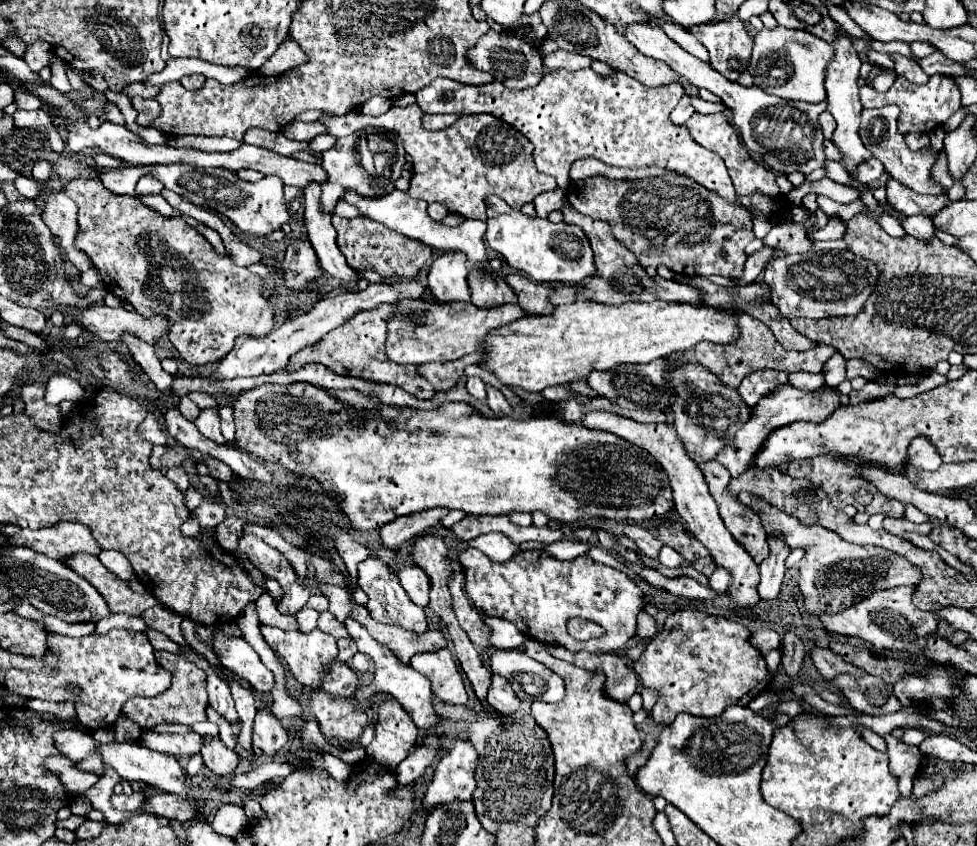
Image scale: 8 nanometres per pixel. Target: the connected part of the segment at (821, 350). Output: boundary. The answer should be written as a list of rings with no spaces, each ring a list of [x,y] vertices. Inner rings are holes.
[[[737,313],[737,323],[741,323],[741,335],[727,345],[717,345],[717,343],[709,343],[709,341],[701,341],[695,347],[695,357],[701,365],[705,365],[709,371],[717,373],[721,377],[721,381],[727,387],[737,389],[741,385],[741,379],[745,379],[745,375],[759,371],[759,369],[775,369],[775,371],[785,371],[785,373],[793,373],[793,371],[811,371],[811,373],[819,373],[823,369],[823,363],[837,353],[835,347],[831,345],[819,345],[811,351],[785,351],[781,347],[781,343],[773,337],[771,329],[761,323],[759,319],[747,315],[747,313]]]

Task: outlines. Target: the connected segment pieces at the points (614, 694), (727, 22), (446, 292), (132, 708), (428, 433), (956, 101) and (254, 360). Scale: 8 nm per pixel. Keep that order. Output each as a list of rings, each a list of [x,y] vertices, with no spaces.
[[[545,645],[545,649],[563,661],[569,661],[581,669],[595,671],[597,667],[603,669],[607,681],[605,681],[605,693],[611,699],[627,701],[637,691],[637,675],[635,671],[625,663],[625,659],[617,653],[573,653],[561,645]]]
[[[725,17],[717,23],[705,23],[689,27],[709,51],[711,67],[717,69],[731,81],[737,81],[743,71],[747,71],[751,59],[753,39],[745,23],[737,17]]]
[[[451,251],[437,257],[429,271],[429,291],[441,303],[469,301],[465,255]]]
[[[157,651],[157,661],[161,667],[173,673],[171,687],[155,697],[135,697],[129,699],[123,707],[123,715],[131,721],[135,721],[141,729],[151,729],[157,723],[181,723],[181,725],[193,725],[197,721],[205,721],[205,707],[207,707],[207,691],[205,691],[205,673],[197,669],[193,663],[185,661],[181,655]]]
[[[265,383],[261,387],[255,387],[231,403],[233,415],[235,415],[235,425],[237,425],[237,435],[233,445],[247,451],[249,455],[271,463],[285,473],[293,475],[293,479],[303,481],[303,479],[315,479],[321,483],[323,491],[327,491],[327,497],[333,501],[335,507],[341,509],[343,517],[355,531],[371,531],[379,529],[385,523],[401,517],[401,515],[411,515],[419,513],[425,509],[433,507],[445,507],[445,509],[459,509],[471,515],[509,515],[513,511],[543,511],[555,521],[577,521],[581,517],[605,517],[605,519],[617,519],[617,521],[651,521],[651,519],[661,519],[673,509],[673,491],[669,487],[669,479],[663,471],[663,467],[641,447],[635,447],[627,443],[625,439],[619,439],[613,433],[607,431],[595,431],[587,429],[583,425],[565,425],[559,417],[549,417],[549,419],[539,419],[539,417],[529,417],[529,419],[511,419],[511,417],[485,417],[473,411],[465,403],[443,403],[441,407],[433,411],[419,411],[411,407],[393,407],[393,405],[381,405],[381,409],[373,411],[359,411],[351,405],[341,403],[339,399],[331,397],[325,389],[315,387],[311,383],[291,383],[291,385],[273,385]]]
[[[933,75],[925,85],[915,85],[907,81],[905,77],[897,77],[895,83],[891,85],[889,91],[885,93],[875,93],[869,85],[863,85],[859,95],[863,107],[885,107],[885,105],[897,105],[901,109],[899,115],[899,131],[901,133],[929,133],[935,127],[941,127],[947,119],[961,108],[961,93],[955,81],[949,75]]]
[[[403,279],[397,283],[369,283],[369,287],[365,291],[357,291],[357,293],[345,293],[333,299],[321,299],[317,301],[317,305],[307,311],[305,315],[293,317],[289,321],[285,321],[279,329],[271,331],[271,335],[265,337],[237,337],[235,339],[235,347],[219,361],[217,367],[217,377],[219,379],[235,379],[235,377],[257,377],[263,373],[273,373],[277,369],[287,367],[287,361],[293,353],[297,353],[299,349],[317,343],[325,333],[329,333],[331,329],[343,325],[347,319],[351,319],[357,311],[363,309],[373,309],[381,303],[397,303],[401,299],[417,299],[421,297],[425,291],[425,285],[415,281],[415,279]]]

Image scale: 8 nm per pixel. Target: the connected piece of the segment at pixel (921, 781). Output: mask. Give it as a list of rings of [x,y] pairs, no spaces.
[[[919,775],[919,777],[915,777],[911,799],[921,799],[923,795],[927,795],[927,793],[931,793],[931,791],[937,791],[937,787],[939,787],[943,781],[945,781],[943,775],[935,775],[935,777],[923,777],[923,775]]]

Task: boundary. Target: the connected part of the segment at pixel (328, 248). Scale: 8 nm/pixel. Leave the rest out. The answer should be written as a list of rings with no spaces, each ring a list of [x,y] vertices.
[[[309,185],[305,187],[305,227],[309,231],[309,241],[319,257],[321,267],[341,281],[357,279],[357,273],[347,267],[345,257],[341,255],[335,243],[335,227],[331,225],[331,215],[321,211],[321,187]]]

